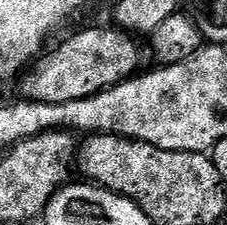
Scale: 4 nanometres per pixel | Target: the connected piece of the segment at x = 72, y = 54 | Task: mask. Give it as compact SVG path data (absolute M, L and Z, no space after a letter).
M110 28L83 29L73 34L60 49L40 56L33 68L22 74L22 96L28 101L41 103L69 103L97 95L102 89L110 89L112 85L136 76L141 69L139 45L135 42L138 40L126 29Z

